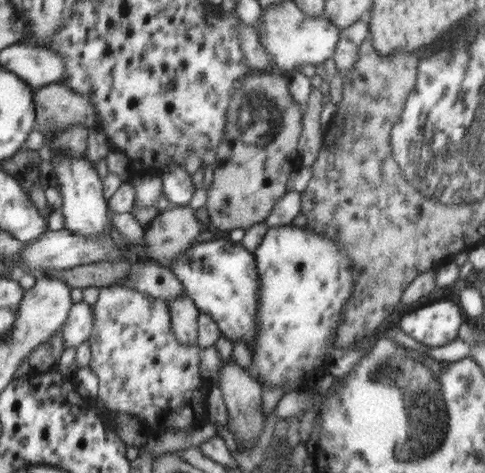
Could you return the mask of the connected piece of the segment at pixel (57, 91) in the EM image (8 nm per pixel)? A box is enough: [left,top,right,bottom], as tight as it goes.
[34,83,97,134]

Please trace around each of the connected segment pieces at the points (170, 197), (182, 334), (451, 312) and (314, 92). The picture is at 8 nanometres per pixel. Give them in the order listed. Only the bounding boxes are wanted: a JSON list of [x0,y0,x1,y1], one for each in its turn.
[[162,164,194,205],[167,294,201,345],[398,300,461,347],[297,88,324,167]]

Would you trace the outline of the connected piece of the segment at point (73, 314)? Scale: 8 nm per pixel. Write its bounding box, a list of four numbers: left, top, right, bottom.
[61,301,93,348]

